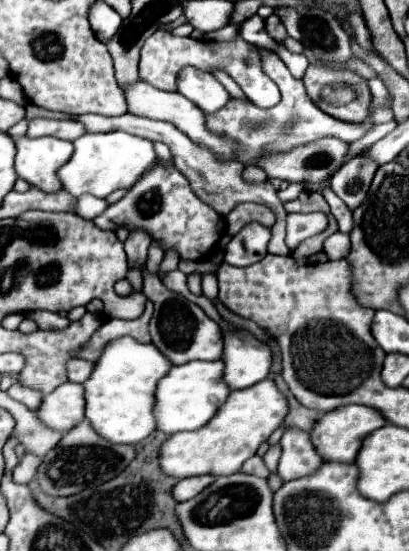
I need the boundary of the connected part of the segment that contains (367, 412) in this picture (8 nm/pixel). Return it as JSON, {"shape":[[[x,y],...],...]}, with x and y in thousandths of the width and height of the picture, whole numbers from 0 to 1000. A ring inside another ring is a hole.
{"shape":[[[844,735],[829,742],[814,742],[785,757],[785,764],[770,771],[760,793],[775,811],[775,819],[800,833],[800,837],[834,837],[834,840],[863,840],[888,797],[912,786],[917,779],[936,775],[946,760],[927,750],[927,742],[907,742],[892,735]]]}

